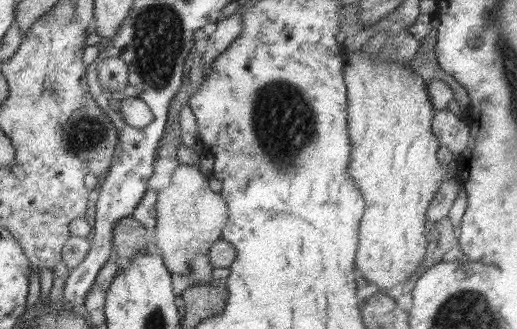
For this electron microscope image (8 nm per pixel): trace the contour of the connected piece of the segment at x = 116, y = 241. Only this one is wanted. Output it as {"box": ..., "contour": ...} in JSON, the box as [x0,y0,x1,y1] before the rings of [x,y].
{"box":[112,216,148,261],"contour":[[[132,216],[120,220],[113,231],[112,247],[118,257],[129,258],[130,261],[135,254],[148,253],[145,229]]]}

